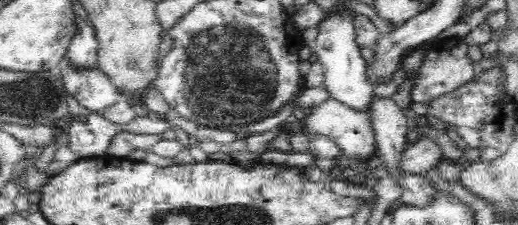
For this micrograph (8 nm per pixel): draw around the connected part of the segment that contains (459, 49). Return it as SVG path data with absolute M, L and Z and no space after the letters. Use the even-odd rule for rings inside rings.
M447 37L427 51L424 63L418 72L418 79L411 91L413 103L423 103L428 106L432 100L467 84L475 76L477 72L471 65L471 59L467 55L468 45L464 37Z

